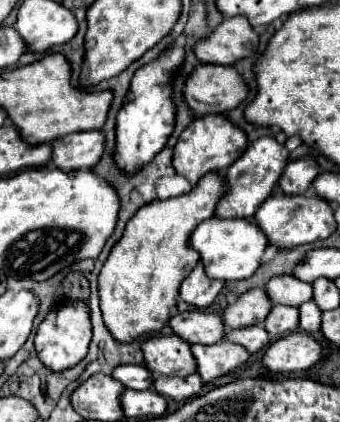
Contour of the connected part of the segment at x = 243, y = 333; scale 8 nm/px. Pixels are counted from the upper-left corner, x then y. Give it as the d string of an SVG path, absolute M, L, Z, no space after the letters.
M250 326L250 328L240 328L240 330L228 328L224 334L224 340L244 346L250 354L256 354L260 348L268 346L268 334L260 326Z

